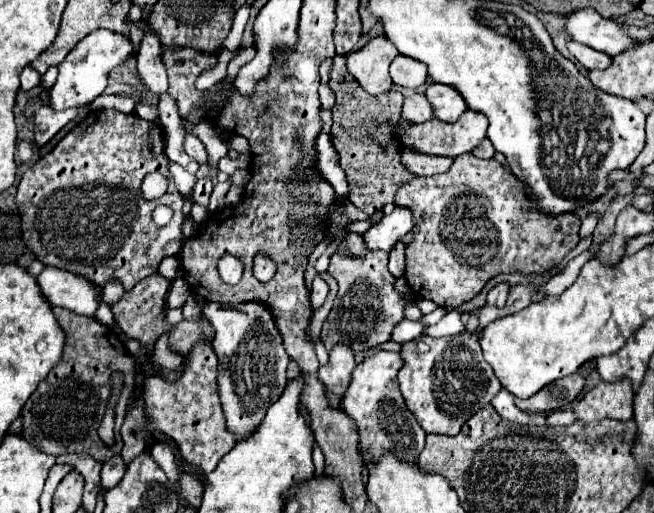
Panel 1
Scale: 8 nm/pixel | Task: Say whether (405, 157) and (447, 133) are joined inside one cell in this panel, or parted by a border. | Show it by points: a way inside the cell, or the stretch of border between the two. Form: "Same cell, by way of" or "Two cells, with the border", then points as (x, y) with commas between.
Two cells, with the border (404, 150), (408, 149), (415, 153), (422, 153), (423, 155), (443, 156), (454, 159)

